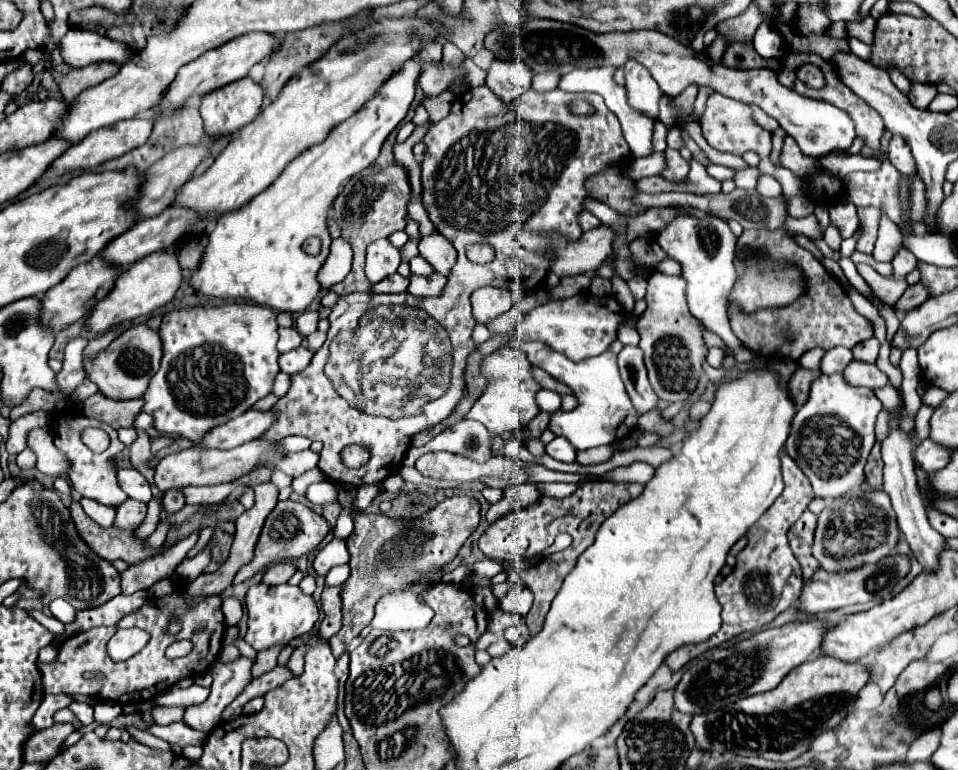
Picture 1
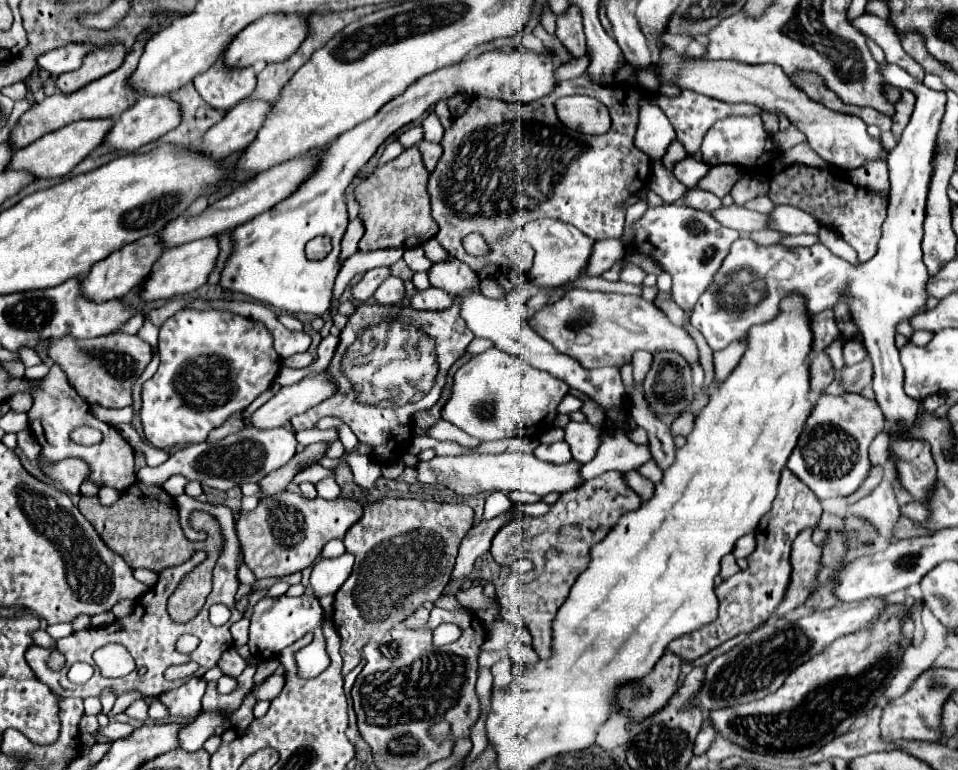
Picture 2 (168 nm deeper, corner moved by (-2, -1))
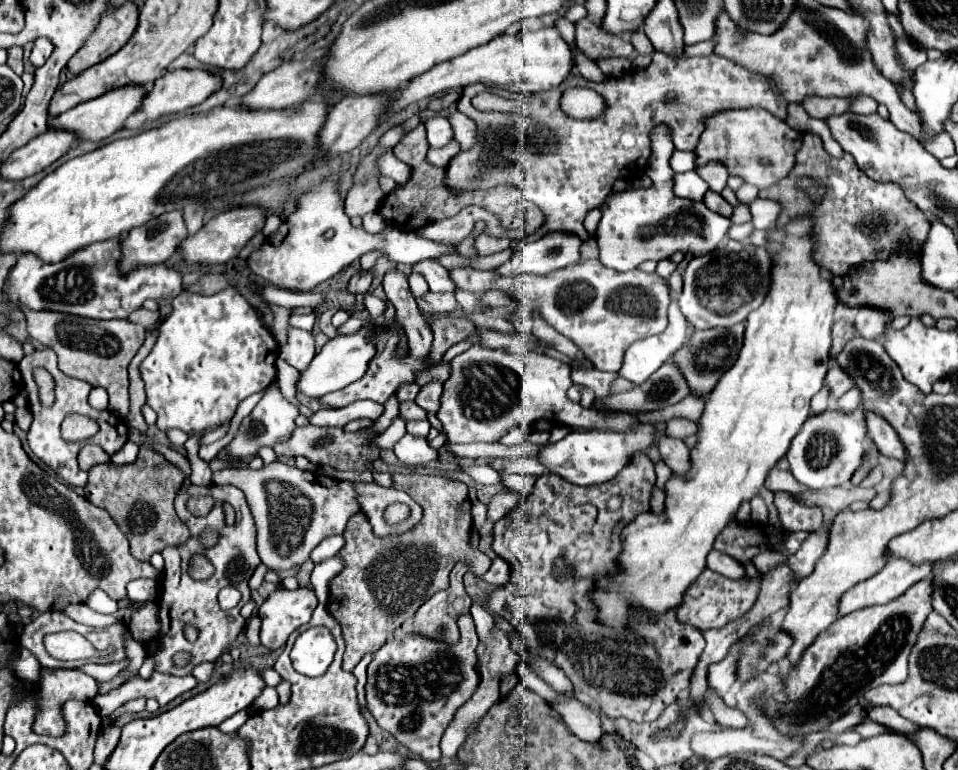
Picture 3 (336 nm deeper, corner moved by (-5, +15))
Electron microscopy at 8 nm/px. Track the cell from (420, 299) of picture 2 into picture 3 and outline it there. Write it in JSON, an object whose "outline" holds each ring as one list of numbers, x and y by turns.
{"outline":[[426,292,426,296,420,296,416,302,422,312,452,312,458,308,458,302,450,292]]}

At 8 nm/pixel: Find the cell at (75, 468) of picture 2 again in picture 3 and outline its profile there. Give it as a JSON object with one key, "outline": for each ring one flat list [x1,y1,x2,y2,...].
{"outline":[[86,444,78,454,78,464,80,464,82,470,88,470,90,466,102,464,102,462,108,462,108,460,110,460,110,456,102,448,98,448,96,444]]}

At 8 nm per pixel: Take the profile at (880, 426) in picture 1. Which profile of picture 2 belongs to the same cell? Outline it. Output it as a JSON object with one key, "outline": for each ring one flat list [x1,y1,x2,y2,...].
{"outline":[[881,432,869,446,869,460,871,466,883,466,889,460,889,436]]}

